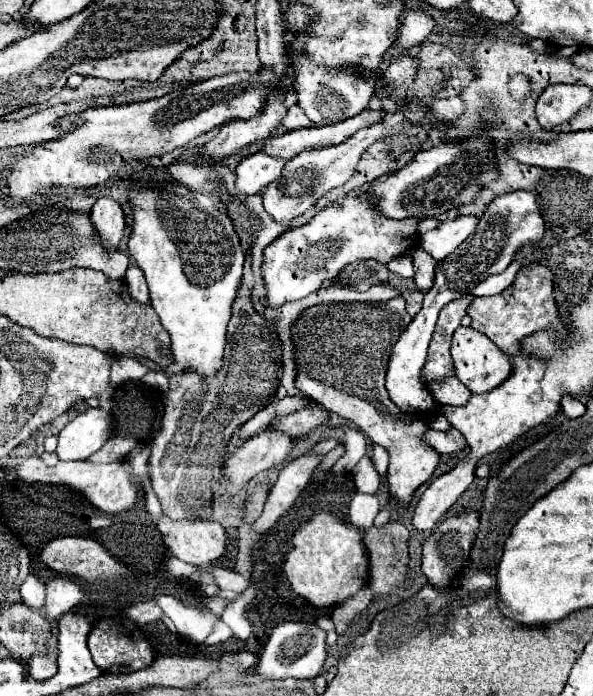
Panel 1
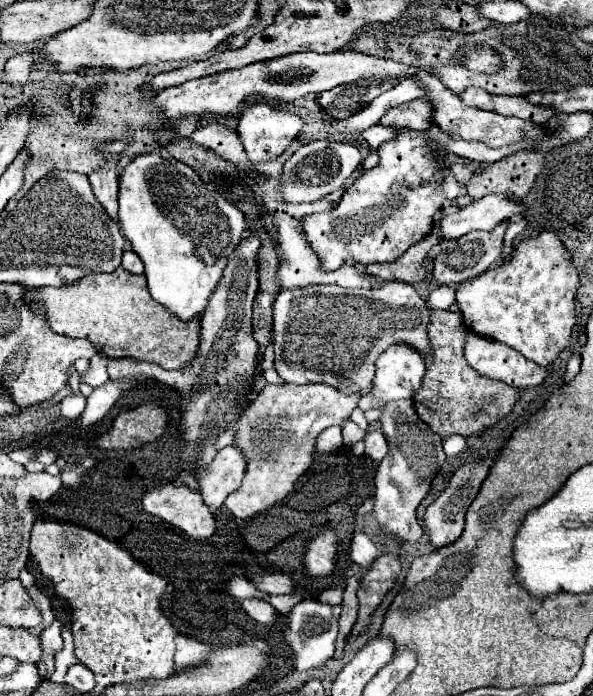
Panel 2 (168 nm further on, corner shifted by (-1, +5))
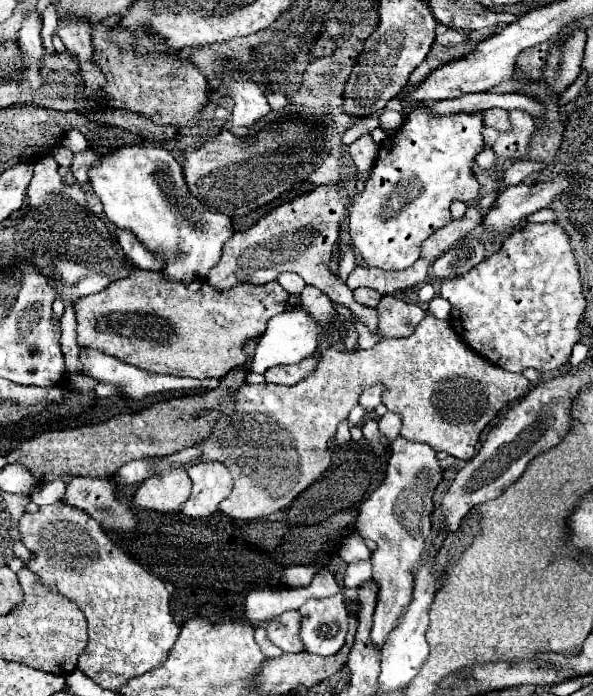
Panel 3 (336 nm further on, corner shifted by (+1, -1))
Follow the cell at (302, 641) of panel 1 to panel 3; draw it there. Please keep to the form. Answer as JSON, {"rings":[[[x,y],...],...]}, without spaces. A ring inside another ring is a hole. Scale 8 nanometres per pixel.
{"rings":[[[342,594],[322,600],[308,600],[300,606],[298,612],[302,616],[300,638],[306,652],[332,656],[344,646],[348,630],[348,612],[344,608]]]}

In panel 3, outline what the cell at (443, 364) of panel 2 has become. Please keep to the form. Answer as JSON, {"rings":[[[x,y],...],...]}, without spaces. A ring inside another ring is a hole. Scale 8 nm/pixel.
{"rings":[[[426,314],[414,334],[408,338],[384,338],[374,348],[358,350],[354,354],[338,348],[326,348],[318,358],[316,370],[294,386],[276,386],[268,382],[258,386],[240,386],[234,396],[234,414],[218,416],[212,434],[202,440],[202,454],[198,462],[220,462],[228,468],[234,480],[234,488],[230,496],[220,502],[220,510],[234,520],[248,520],[286,508],[330,466],[332,458],[328,442],[334,438],[338,422],[348,418],[350,410],[358,404],[362,388],[374,384],[382,384],[386,388],[384,404],[388,410],[402,416],[402,438],[428,444],[436,452],[444,450],[460,460],[470,460],[476,454],[480,432],[508,402],[522,398],[530,386],[522,374],[510,374],[488,360],[482,360],[482,356],[478,356],[460,340],[454,328],[450,328],[448,320],[438,320],[432,314]]]}

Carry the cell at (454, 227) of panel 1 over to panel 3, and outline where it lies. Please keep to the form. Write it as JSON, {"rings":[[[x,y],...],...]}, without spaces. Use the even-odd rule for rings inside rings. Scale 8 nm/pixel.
{"rings":[[[556,177],[538,184],[516,184],[506,188],[494,206],[488,210],[484,218],[484,228],[508,234],[510,230],[518,228],[520,220],[528,218],[530,214],[548,208],[557,195],[569,187],[567,177]]]}

